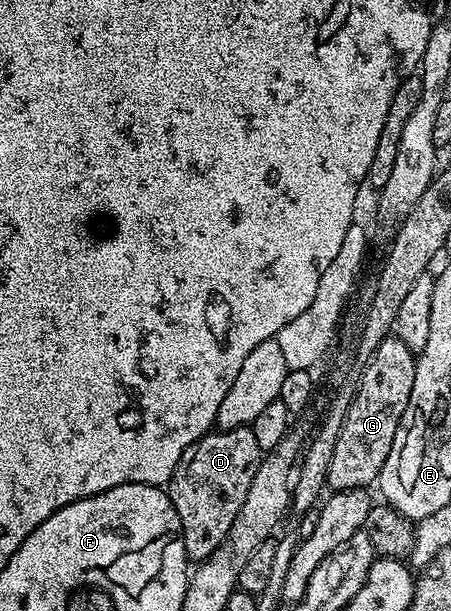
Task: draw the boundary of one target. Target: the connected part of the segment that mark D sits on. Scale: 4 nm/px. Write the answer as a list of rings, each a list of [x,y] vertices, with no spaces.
[[[252,426],[236,427],[230,431],[214,429],[189,446],[188,454],[169,479],[167,490],[170,501],[175,505],[175,513],[179,513],[181,540],[190,560],[211,557],[211,553],[215,553],[215,549],[219,549],[221,542],[229,536],[235,517],[239,517],[239,509],[243,509],[247,501],[247,489],[251,489],[251,480],[255,478],[262,458],[263,453],[259,449],[259,441],[255,441]]]

